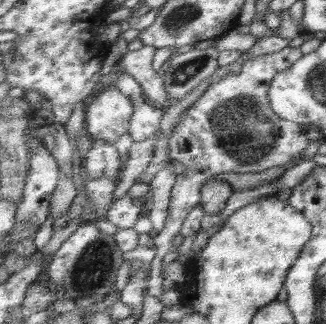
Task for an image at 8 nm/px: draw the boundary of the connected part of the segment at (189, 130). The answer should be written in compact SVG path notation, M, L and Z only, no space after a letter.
M289 47L275 54L249 60L244 63L241 72L233 72L218 84L212 84L196 104L184 111L184 120L173 133L169 150L172 158L188 168L178 177L166 226L153 239L158 254L150 264L150 279L147 282L147 291L152 296L162 299L162 263L173 256L172 242L181 234L190 212L201 206L203 188L208 179L221 172L262 172L272 166L284 166L310 146L310 129L280 117L272 107L270 95L272 81L304 56L301 48Z

